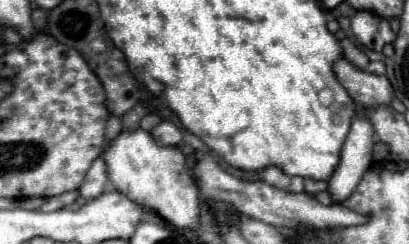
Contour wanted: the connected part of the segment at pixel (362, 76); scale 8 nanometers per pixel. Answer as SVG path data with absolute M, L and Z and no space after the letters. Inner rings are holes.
M341 57L333 65L335 77L347 89L357 105L389 105L393 99L391 83L385 75L373 75L367 71L359 71L349 59Z

